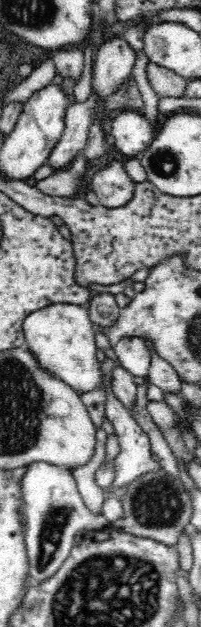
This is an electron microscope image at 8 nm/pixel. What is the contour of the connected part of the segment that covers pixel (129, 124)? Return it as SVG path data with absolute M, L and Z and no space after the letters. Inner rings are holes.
M129 110L113 116L108 121L108 129L114 136L113 148L126 159L140 155L154 137L153 127L148 125L144 115Z

